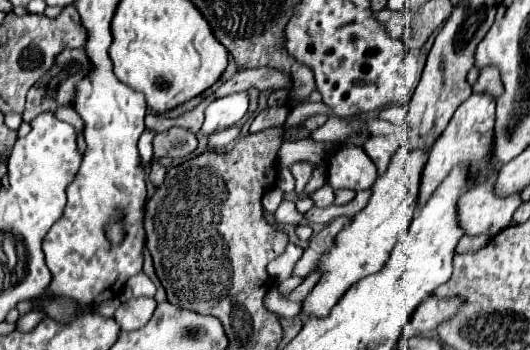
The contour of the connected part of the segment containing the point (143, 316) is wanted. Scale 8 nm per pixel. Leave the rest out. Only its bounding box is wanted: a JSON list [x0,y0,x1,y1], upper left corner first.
[114,297,156,331]

